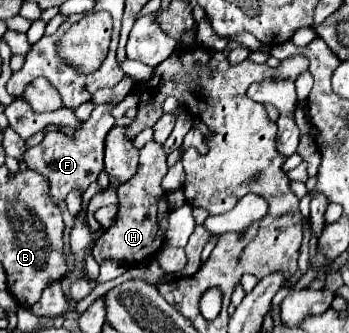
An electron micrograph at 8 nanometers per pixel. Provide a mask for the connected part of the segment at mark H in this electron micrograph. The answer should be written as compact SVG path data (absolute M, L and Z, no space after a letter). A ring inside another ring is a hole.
M149 141L139 151L139 169L137 175L131 177L125 185L117 189L119 197L119 213L113 225L105 231L103 237L97 239L93 247L93 255L97 261L101 259L117 259L127 265L139 265L147 259L151 259L163 245L167 219L169 219L169 205L167 205L167 193L161 189L161 179L167 173L167 155L163 147L157 141Z

